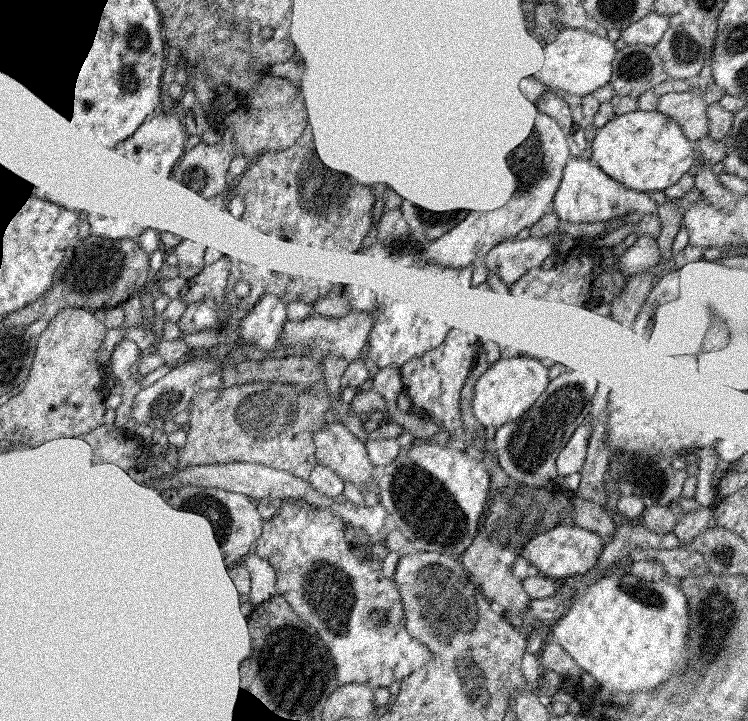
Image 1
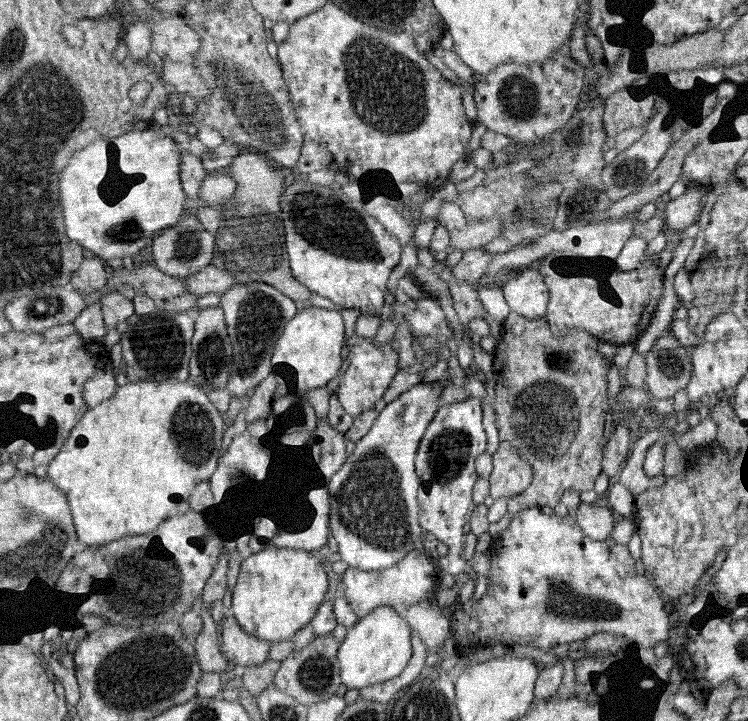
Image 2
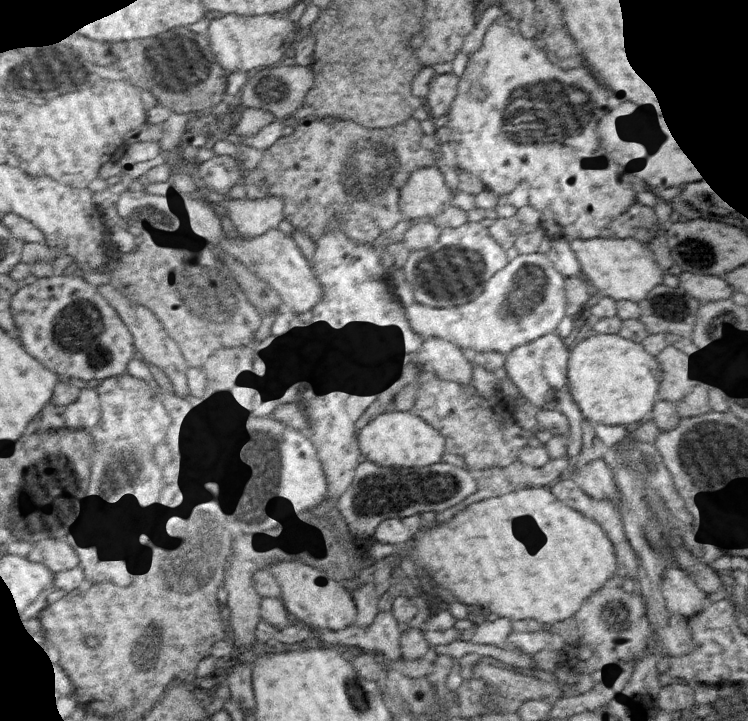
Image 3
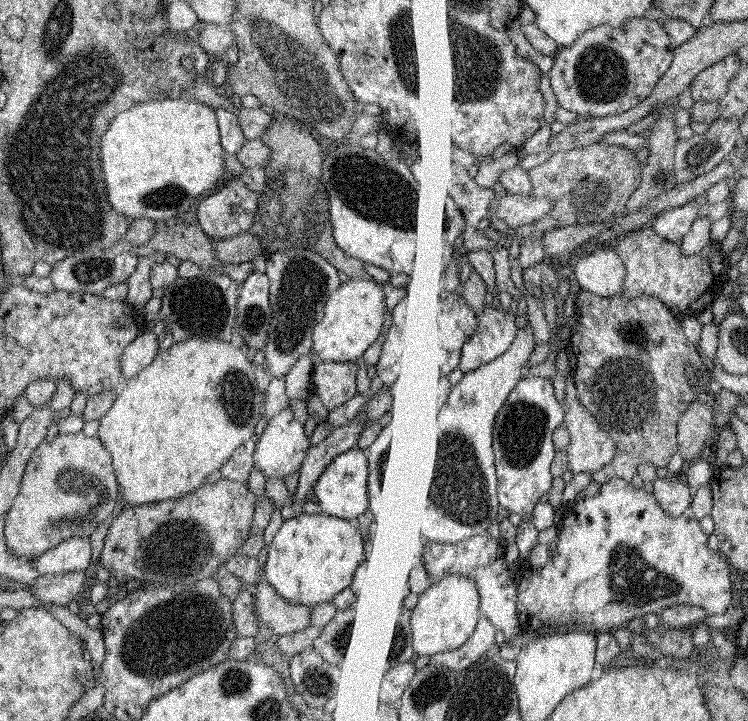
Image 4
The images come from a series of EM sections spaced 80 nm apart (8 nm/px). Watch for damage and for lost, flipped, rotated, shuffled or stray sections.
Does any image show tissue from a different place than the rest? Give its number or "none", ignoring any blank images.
none

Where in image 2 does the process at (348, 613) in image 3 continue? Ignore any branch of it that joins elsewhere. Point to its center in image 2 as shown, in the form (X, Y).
(186, 248)

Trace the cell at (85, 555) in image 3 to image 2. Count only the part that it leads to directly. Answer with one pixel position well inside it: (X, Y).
(385, 111)

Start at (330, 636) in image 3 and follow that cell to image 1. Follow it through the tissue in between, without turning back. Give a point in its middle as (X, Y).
(627, 535)

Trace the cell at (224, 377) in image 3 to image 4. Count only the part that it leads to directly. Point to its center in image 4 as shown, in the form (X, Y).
(518, 211)

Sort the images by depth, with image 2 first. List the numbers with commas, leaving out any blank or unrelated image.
2, 4, 1, 3

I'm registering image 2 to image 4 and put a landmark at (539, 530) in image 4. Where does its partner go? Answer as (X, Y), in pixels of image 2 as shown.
(462, 556)

